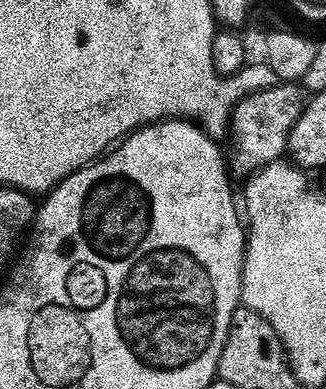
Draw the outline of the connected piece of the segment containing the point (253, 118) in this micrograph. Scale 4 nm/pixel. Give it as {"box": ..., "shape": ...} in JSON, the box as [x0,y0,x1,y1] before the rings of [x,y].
{"box":[229,83,309,179],"shape":[[[277,83],[260,93],[251,93],[235,108],[231,116],[230,140],[235,140],[235,154],[230,154],[229,165],[236,178],[250,179],[259,170],[288,156],[287,144],[297,119],[307,110],[309,97],[302,84]]]}

